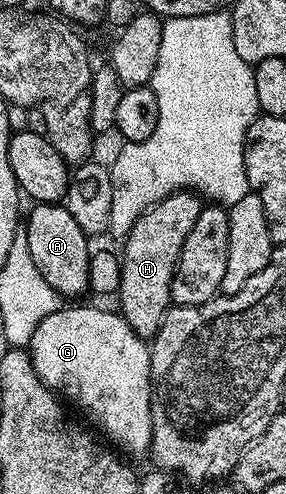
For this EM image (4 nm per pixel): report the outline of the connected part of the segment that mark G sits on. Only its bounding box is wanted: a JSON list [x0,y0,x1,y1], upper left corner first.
[27,305,151,456]

